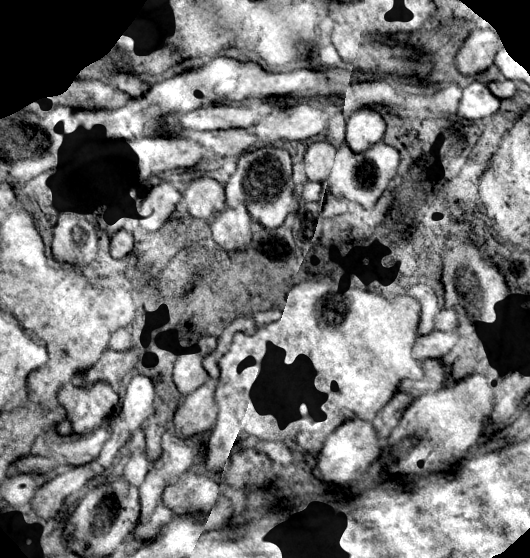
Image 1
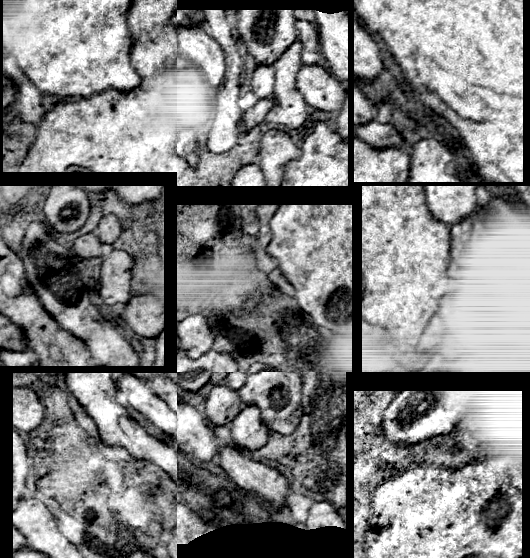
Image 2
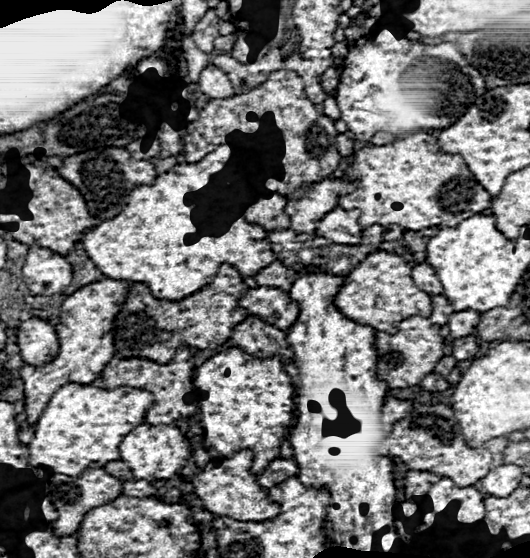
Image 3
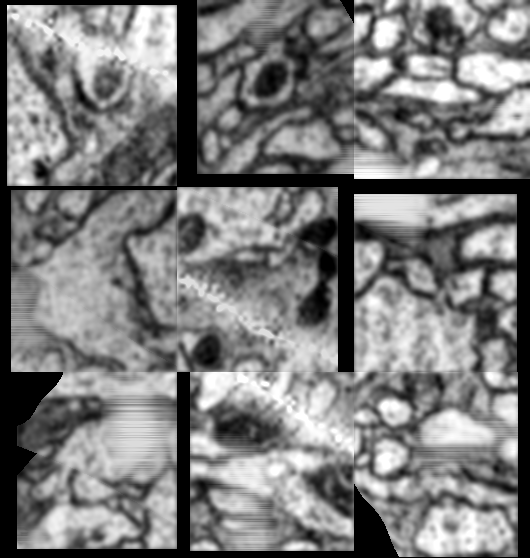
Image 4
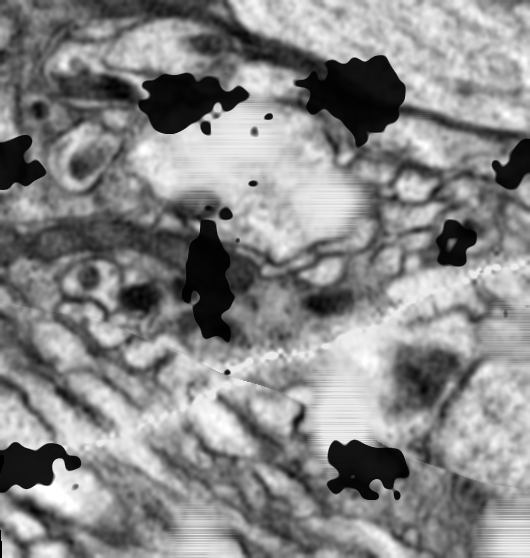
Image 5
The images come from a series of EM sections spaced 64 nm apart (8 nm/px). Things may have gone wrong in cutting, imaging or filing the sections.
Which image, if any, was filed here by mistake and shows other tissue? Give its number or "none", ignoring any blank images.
3

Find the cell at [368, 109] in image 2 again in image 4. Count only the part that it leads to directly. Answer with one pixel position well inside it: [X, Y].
[463, 287]

